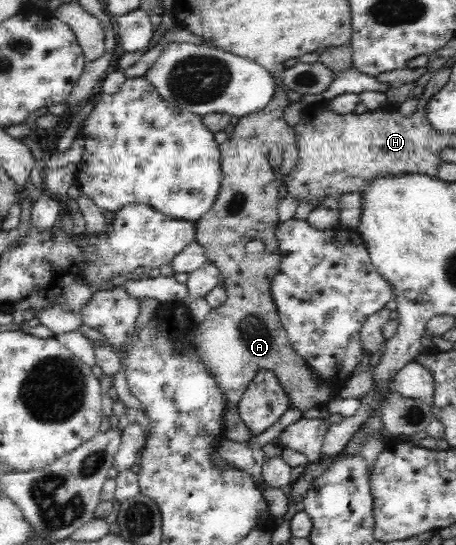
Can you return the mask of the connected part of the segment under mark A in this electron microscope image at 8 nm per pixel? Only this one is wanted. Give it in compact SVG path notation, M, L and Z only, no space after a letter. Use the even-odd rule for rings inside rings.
M276 83L273 96L263 110L237 120L231 136L219 145L221 185L215 203L194 221L196 241L206 250L209 262L220 270L223 285L217 285L206 296L212 311L191 332L183 334L175 346L186 352L193 346L194 354L207 366L207 371L226 400L224 436L237 443L249 441L255 436L242 422L238 403L260 370L273 372L289 397L291 409L304 412L326 405L337 396L333 386L319 383L312 376L307 361L292 347L269 290L271 278L277 274L282 257L274 235L278 228L275 224L280 202L277 192L298 160L294 130L283 117L285 108L291 103L283 85ZM273 146L285 150L284 162L276 171L269 166L267 155ZM255 239L261 240L264 248L250 255L245 247L248 241Z

